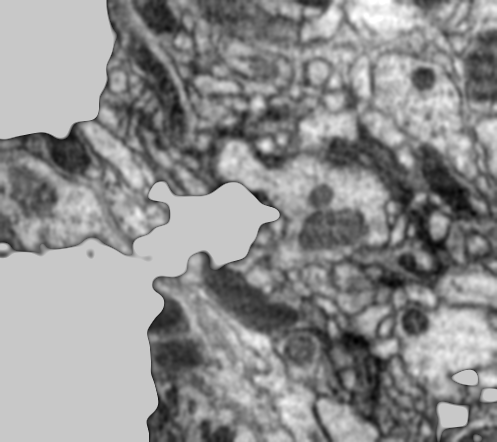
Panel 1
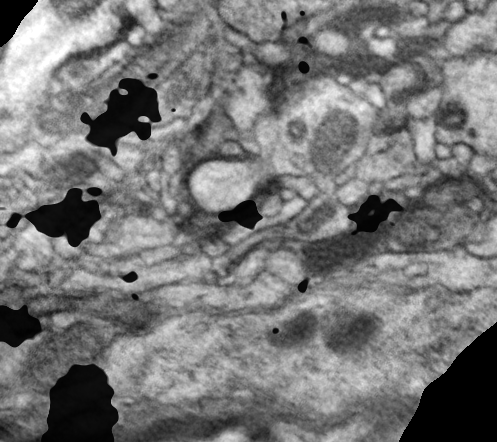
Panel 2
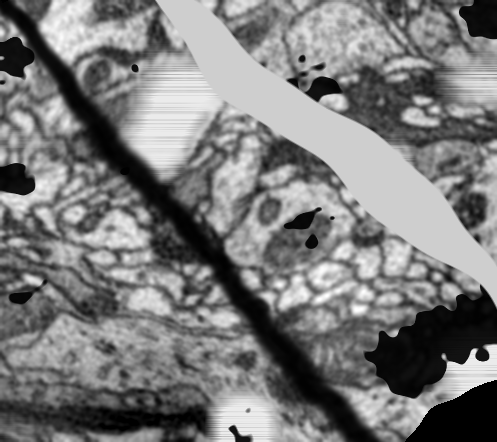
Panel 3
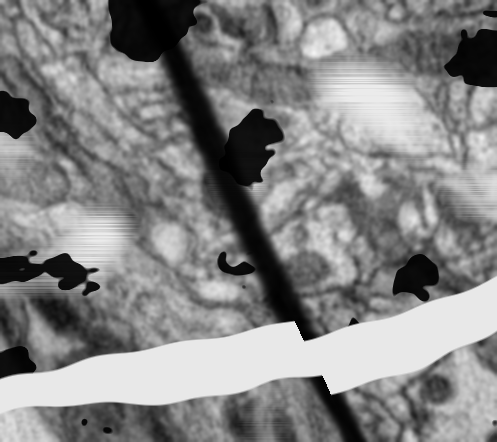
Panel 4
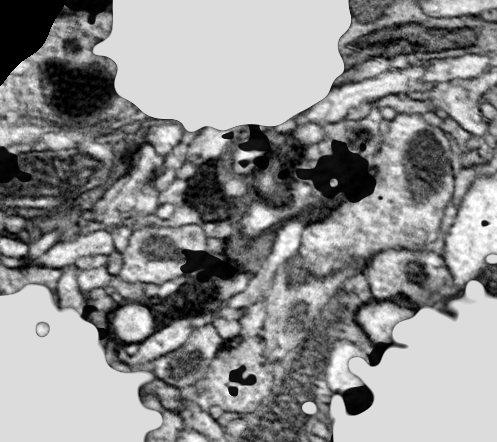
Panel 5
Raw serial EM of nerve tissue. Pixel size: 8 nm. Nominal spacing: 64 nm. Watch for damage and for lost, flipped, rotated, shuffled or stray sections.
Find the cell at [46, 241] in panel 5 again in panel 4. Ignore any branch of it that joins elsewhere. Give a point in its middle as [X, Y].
[356, 401]

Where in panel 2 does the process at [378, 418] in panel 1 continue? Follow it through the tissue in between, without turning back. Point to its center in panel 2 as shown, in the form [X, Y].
[493, 189]

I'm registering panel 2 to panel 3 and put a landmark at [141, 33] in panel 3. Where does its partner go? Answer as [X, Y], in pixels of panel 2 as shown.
[104, 24]

